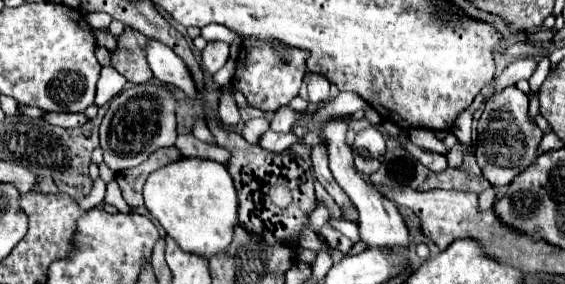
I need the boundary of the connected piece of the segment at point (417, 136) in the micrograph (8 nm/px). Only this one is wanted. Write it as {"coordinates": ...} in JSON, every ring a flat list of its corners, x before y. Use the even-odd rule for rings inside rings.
{"coordinates":[[410,129,409,131,410,140,420,148,440,153,445,155,448,153,447,148,441,140,439,140,434,131,430,129]]}

